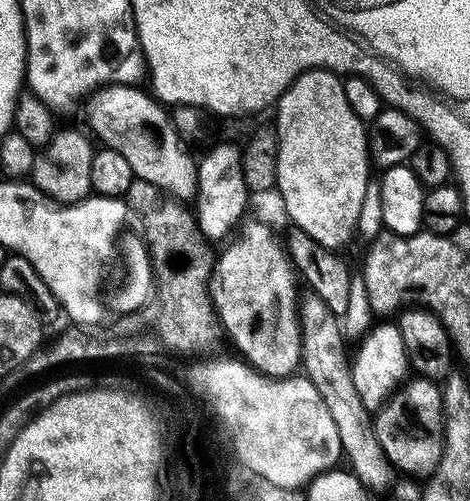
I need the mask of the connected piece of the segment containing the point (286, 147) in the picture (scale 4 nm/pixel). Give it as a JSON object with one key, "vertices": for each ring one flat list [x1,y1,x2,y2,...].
{"vertices":[[309,70,288,86,283,96,275,103,277,110,277,185,281,202,289,213,292,225,307,232,321,246,329,249,341,248,351,234,358,229,360,209,364,192,371,179,371,159,367,141,366,123,349,104,345,95,344,81,329,70]]}

